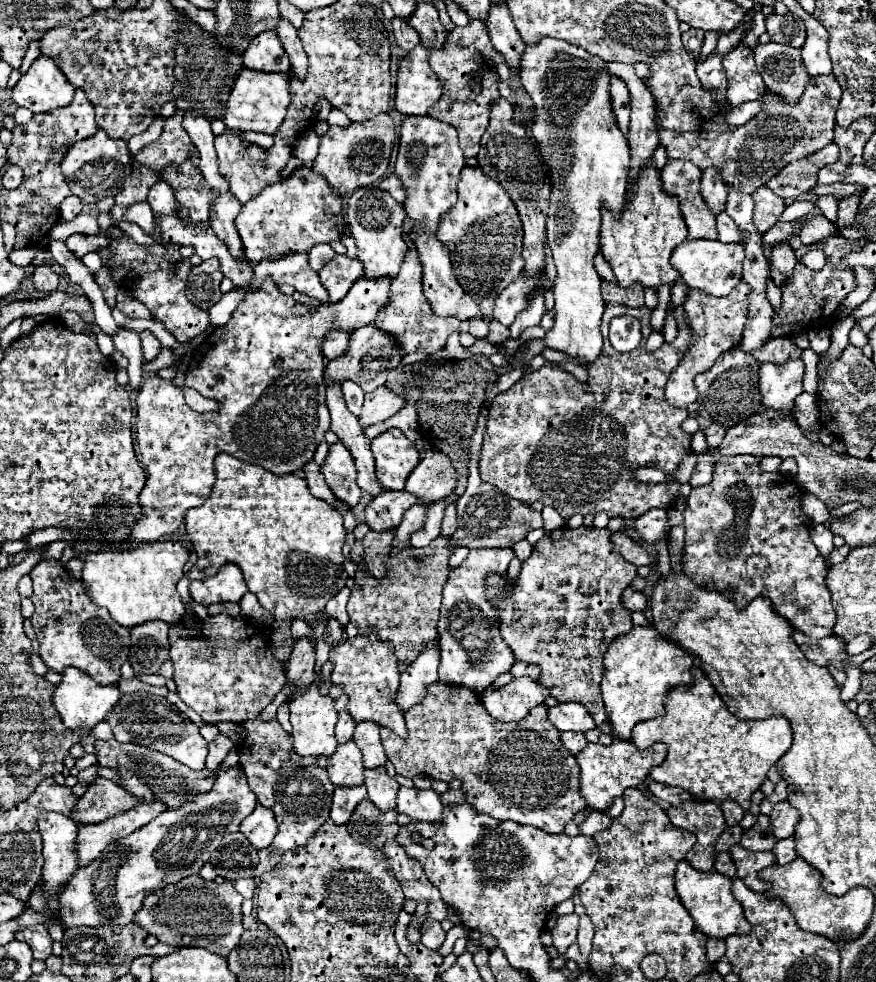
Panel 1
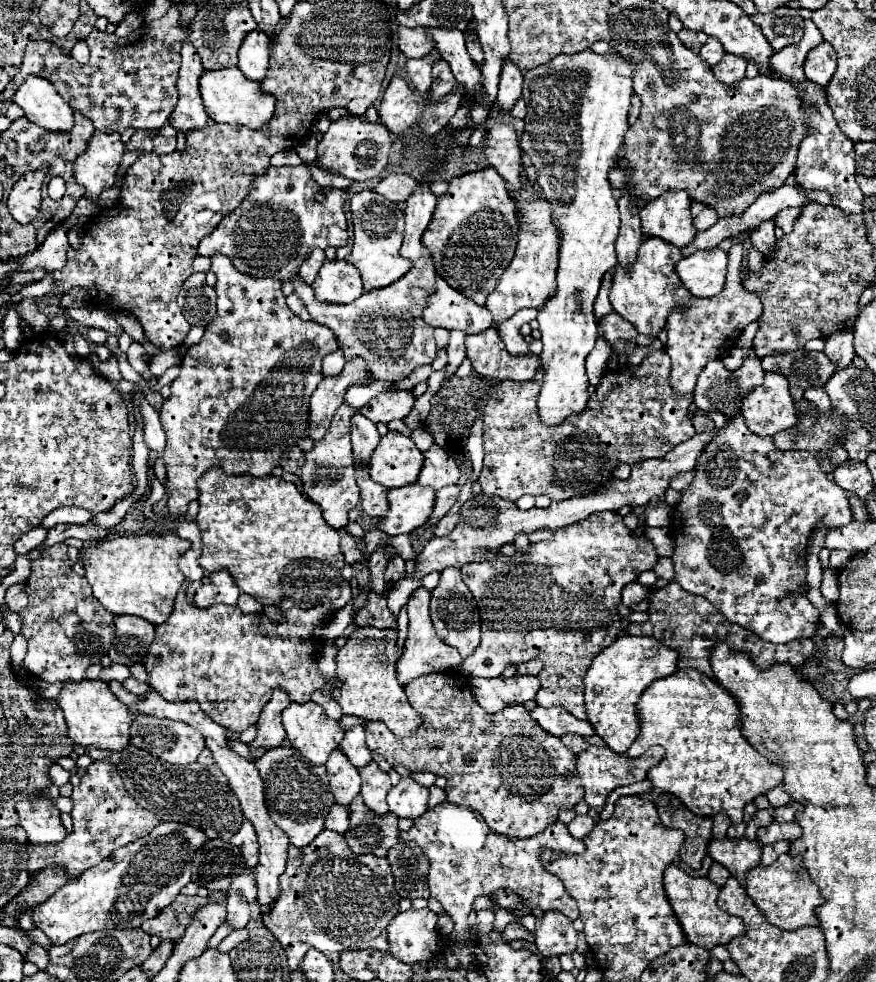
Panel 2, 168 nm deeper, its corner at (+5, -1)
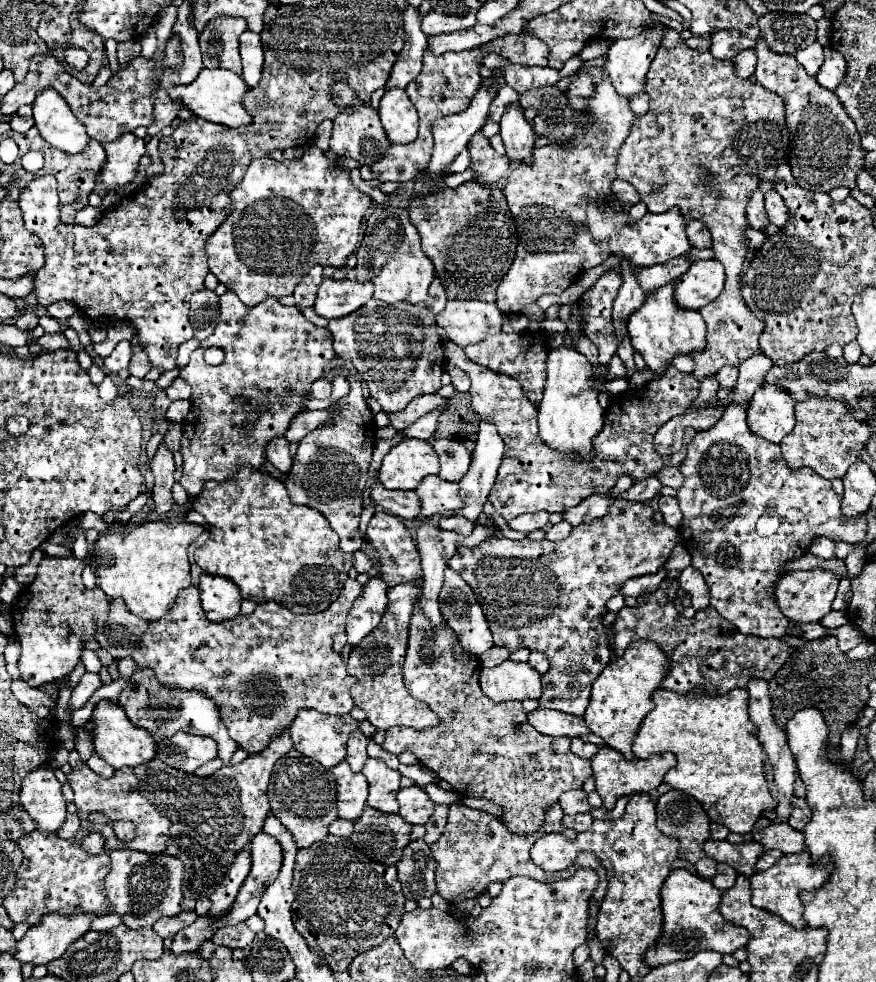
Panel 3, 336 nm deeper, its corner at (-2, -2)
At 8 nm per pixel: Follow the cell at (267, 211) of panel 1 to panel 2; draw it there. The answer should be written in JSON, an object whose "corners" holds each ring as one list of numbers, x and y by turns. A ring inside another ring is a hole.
{"corners":[[305,163,297,167,269,167,269,171,253,183,247,199,243,199,211,235,201,239,197,253,209,257,219,251,243,273,287,281,289,275,299,271,301,263,315,247,347,245,345,199,345,189,319,187]]}

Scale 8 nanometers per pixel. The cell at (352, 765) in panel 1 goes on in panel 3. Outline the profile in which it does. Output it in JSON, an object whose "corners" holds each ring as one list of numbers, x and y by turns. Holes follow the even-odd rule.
{"corners":[[346,762,334,766,332,774,336,778,336,790,338,790,338,816,352,822,358,820,362,816,368,796,366,778,362,774,352,772]]}

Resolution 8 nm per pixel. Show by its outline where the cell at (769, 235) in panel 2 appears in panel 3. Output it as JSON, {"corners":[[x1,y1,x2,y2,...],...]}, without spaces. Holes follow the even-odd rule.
{"corners":[[754,190,750,194,750,202,746,206,746,220,756,230,762,230,768,224,768,218,766,218,766,212,764,212,764,194,762,194,762,190]]}

